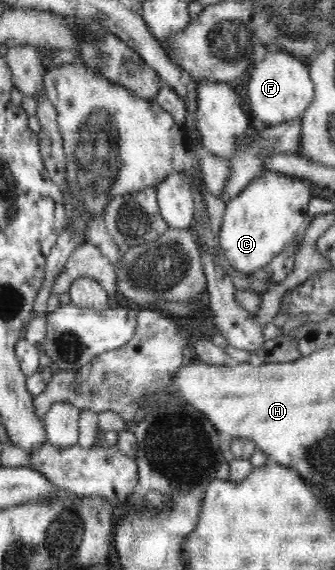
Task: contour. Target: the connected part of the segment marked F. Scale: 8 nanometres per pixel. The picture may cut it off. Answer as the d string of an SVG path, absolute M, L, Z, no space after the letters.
M270 49L264 59L254 66L254 71L250 73L248 81L248 105L252 109L251 117L256 117L270 125L286 123L291 119L302 116L304 110L309 107L314 99L314 83L309 75L308 63L302 62L297 56L289 54L282 49Z

